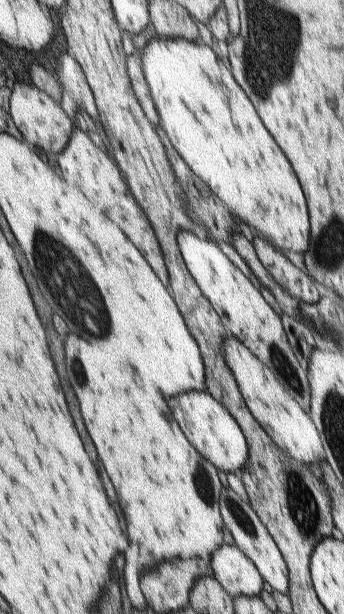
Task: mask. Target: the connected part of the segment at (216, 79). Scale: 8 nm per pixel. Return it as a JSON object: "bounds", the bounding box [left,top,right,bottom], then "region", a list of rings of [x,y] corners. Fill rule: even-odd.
{"bounds":[140,37,312,253],"region":[[[160,37],[151,38],[140,51],[140,63],[158,111],[159,124],[192,173],[208,185],[208,189],[228,207],[232,215],[246,222],[255,236],[266,238],[280,251],[304,253],[308,247],[312,251],[312,219],[308,211],[308,199],[300,189],[300,181],[296,179],[290,161],[282,153],[283,148],[270,135],[270,129],[263,122],[255,104],[234,79],[230,59],[224,59],[216,47],[209,47],[203,41]]]}

